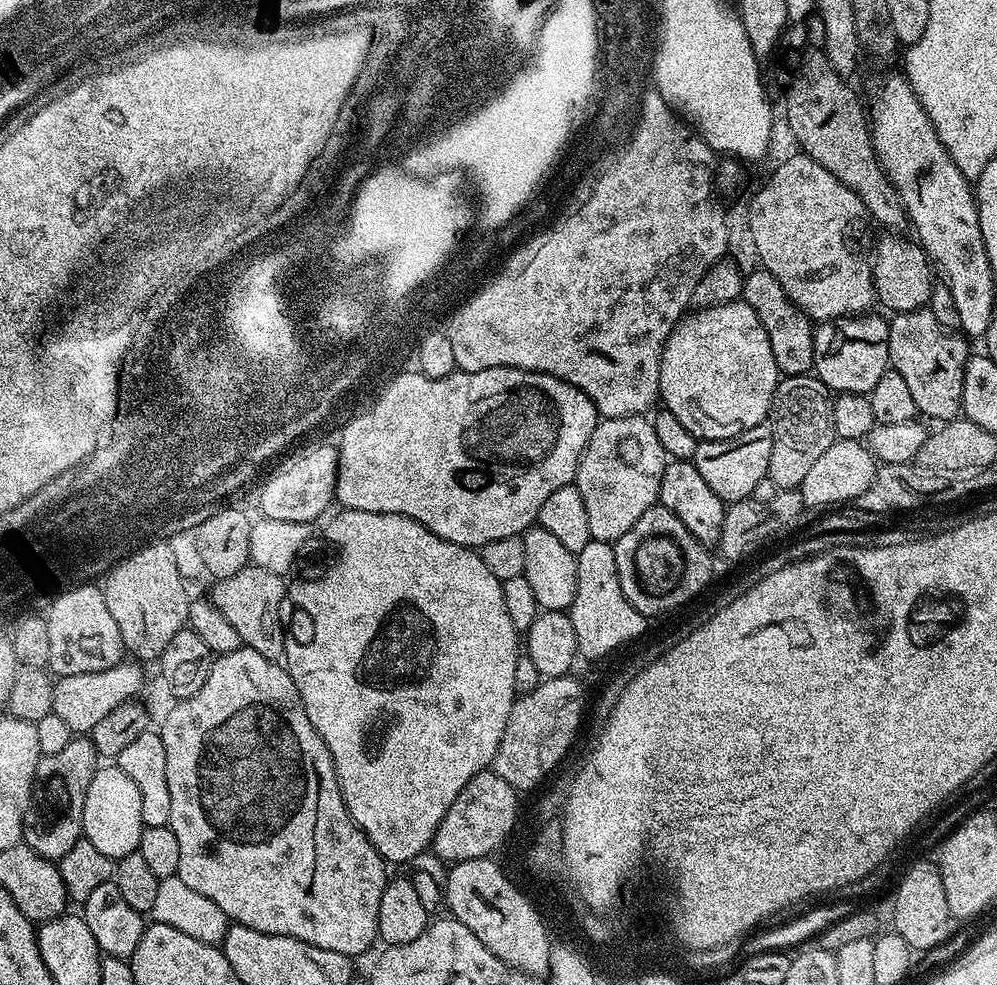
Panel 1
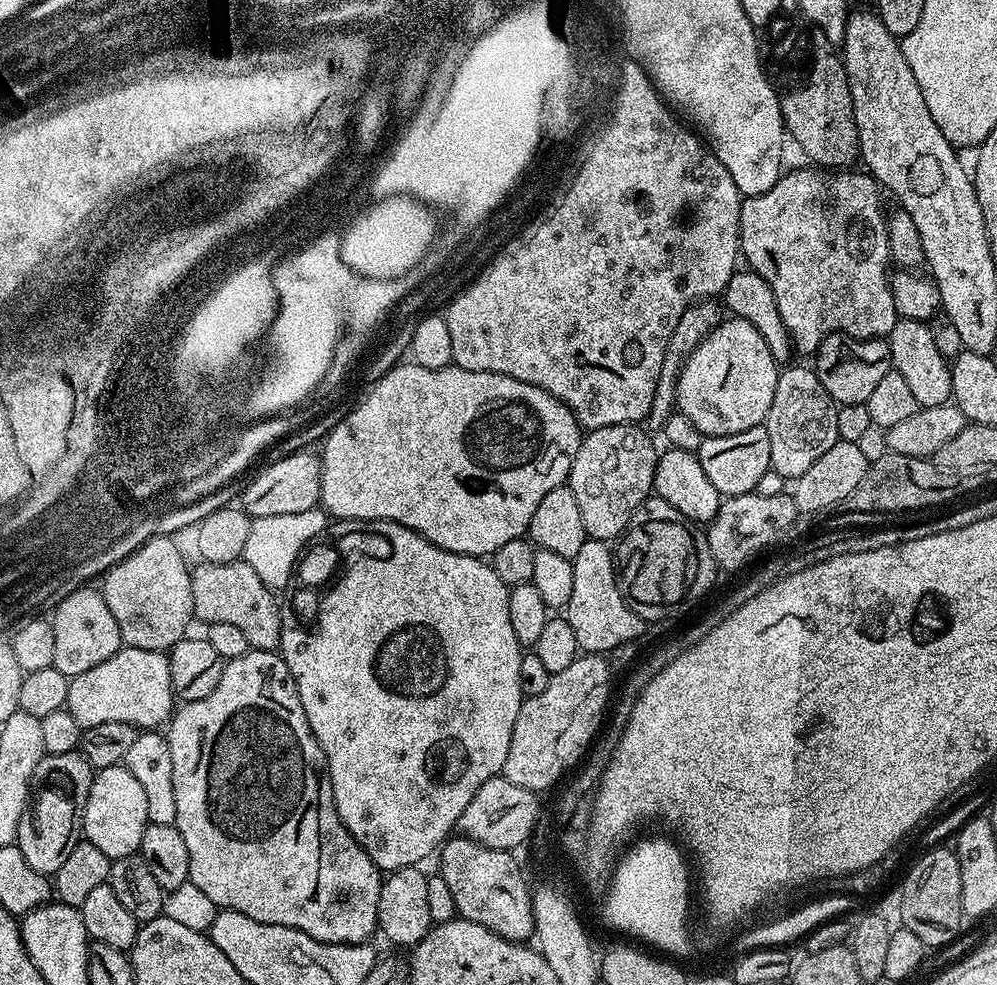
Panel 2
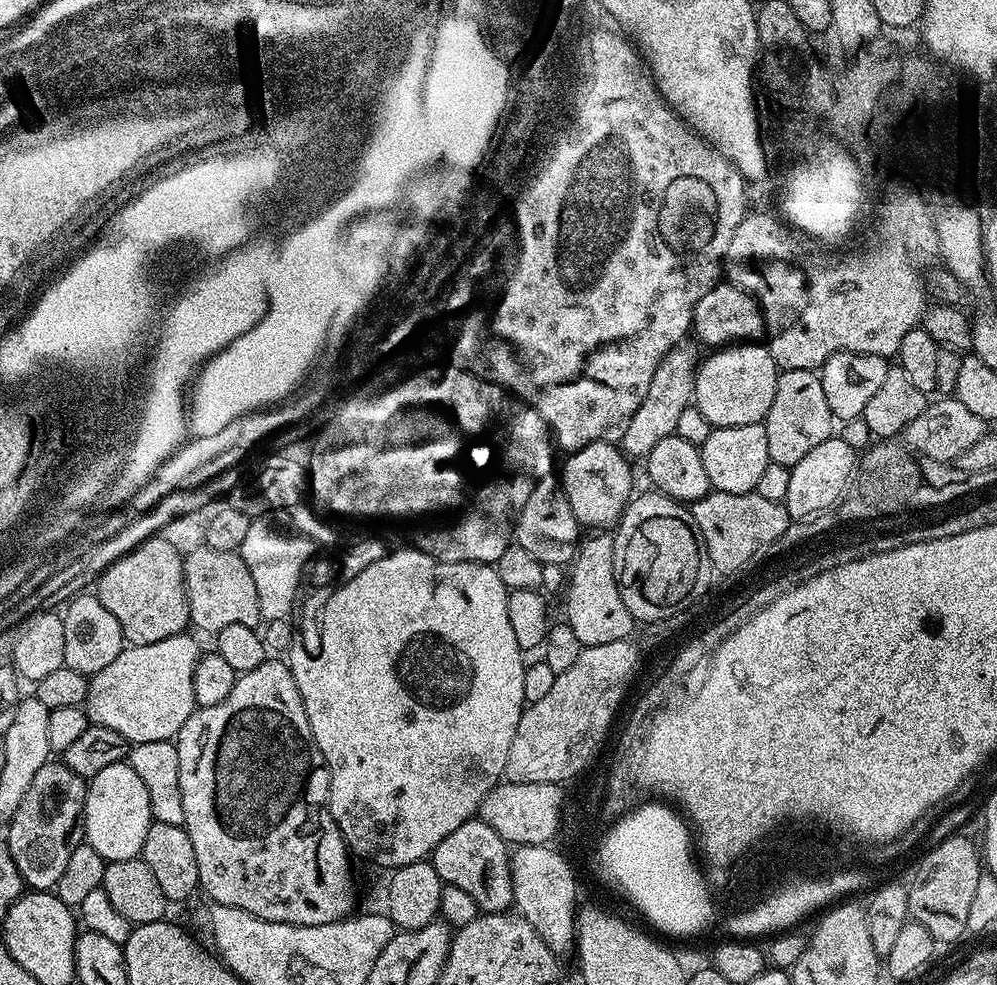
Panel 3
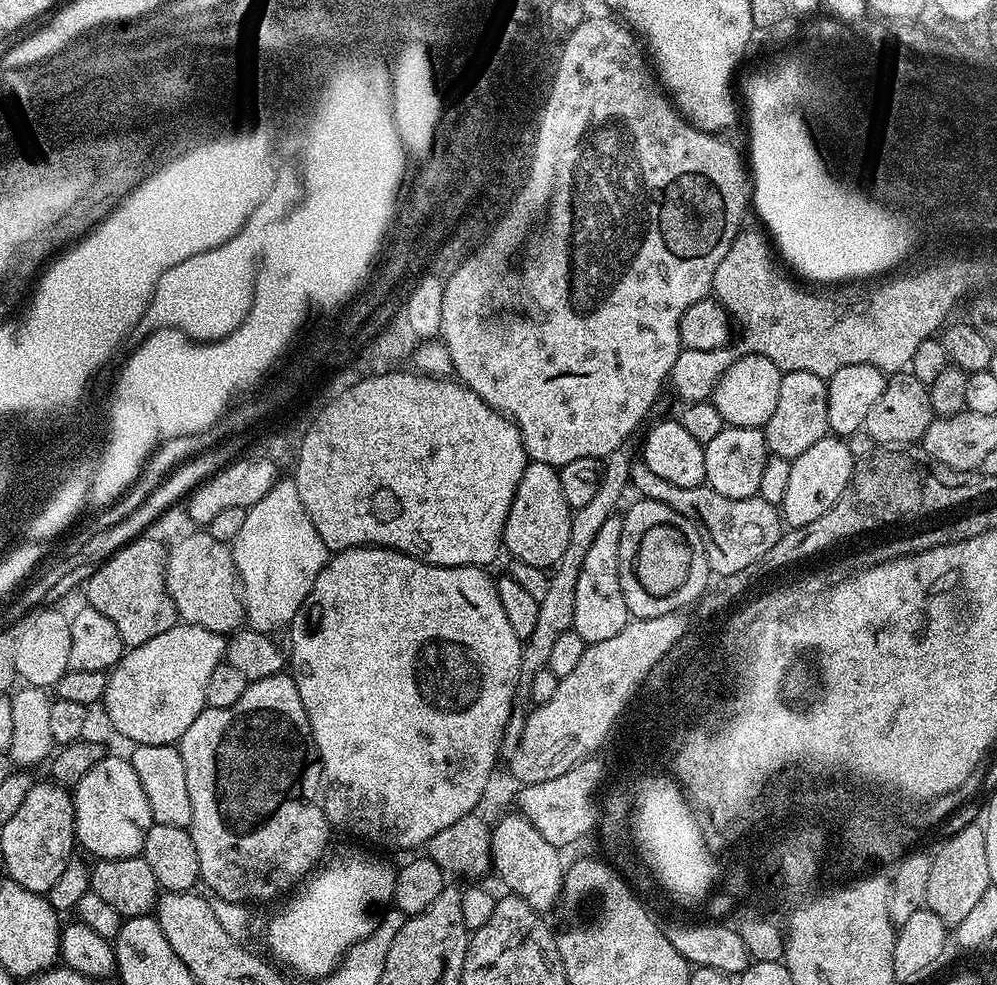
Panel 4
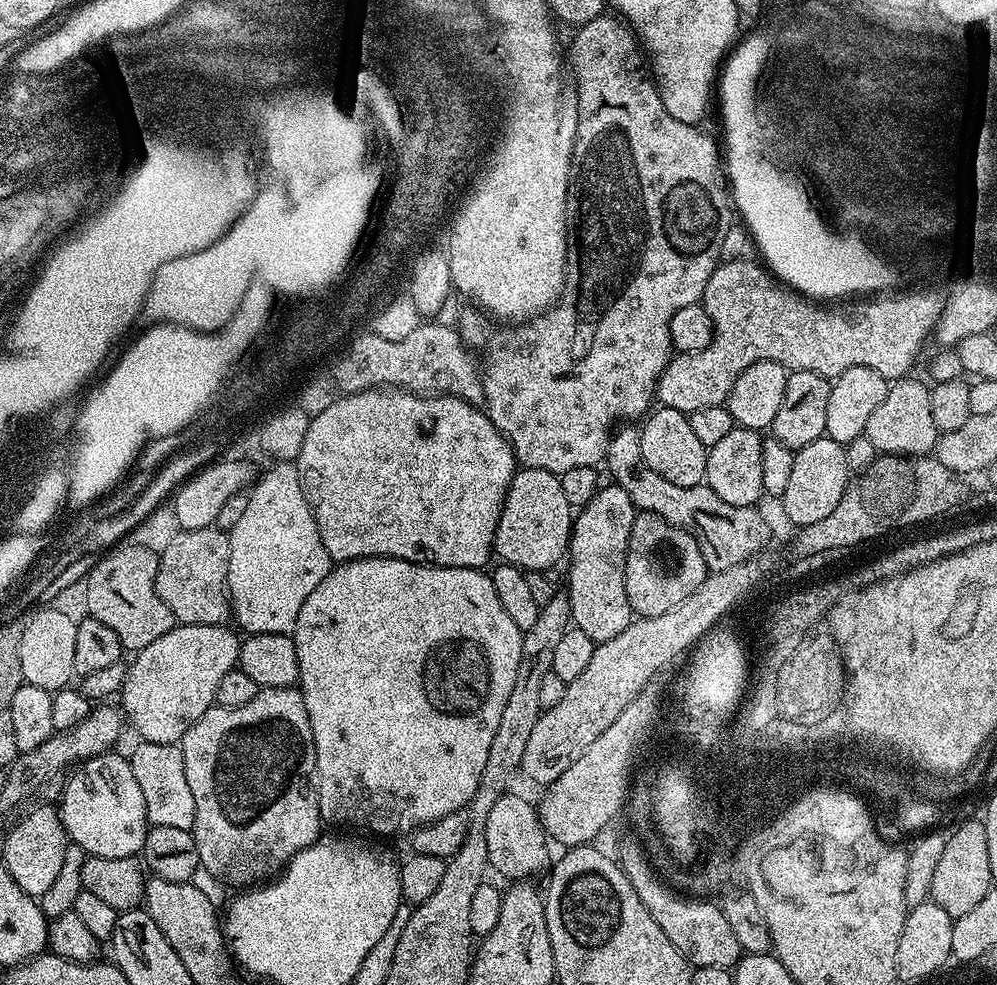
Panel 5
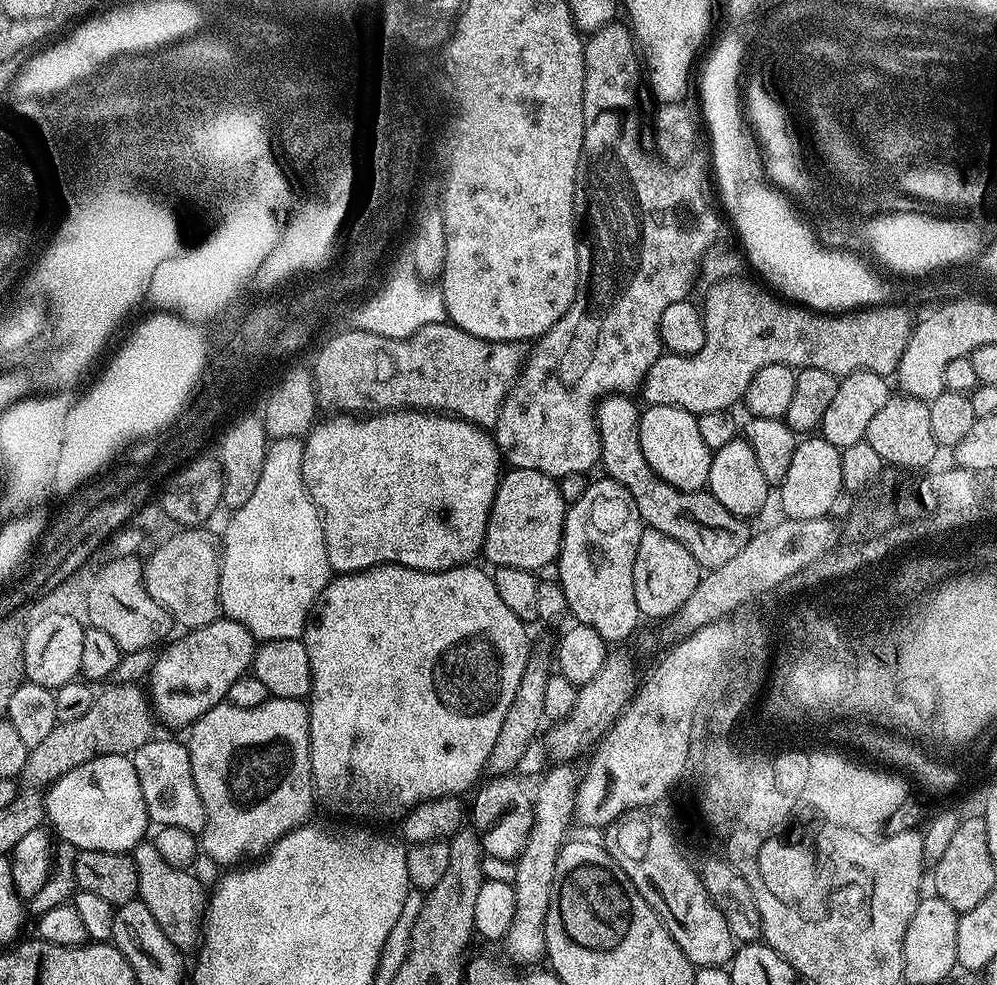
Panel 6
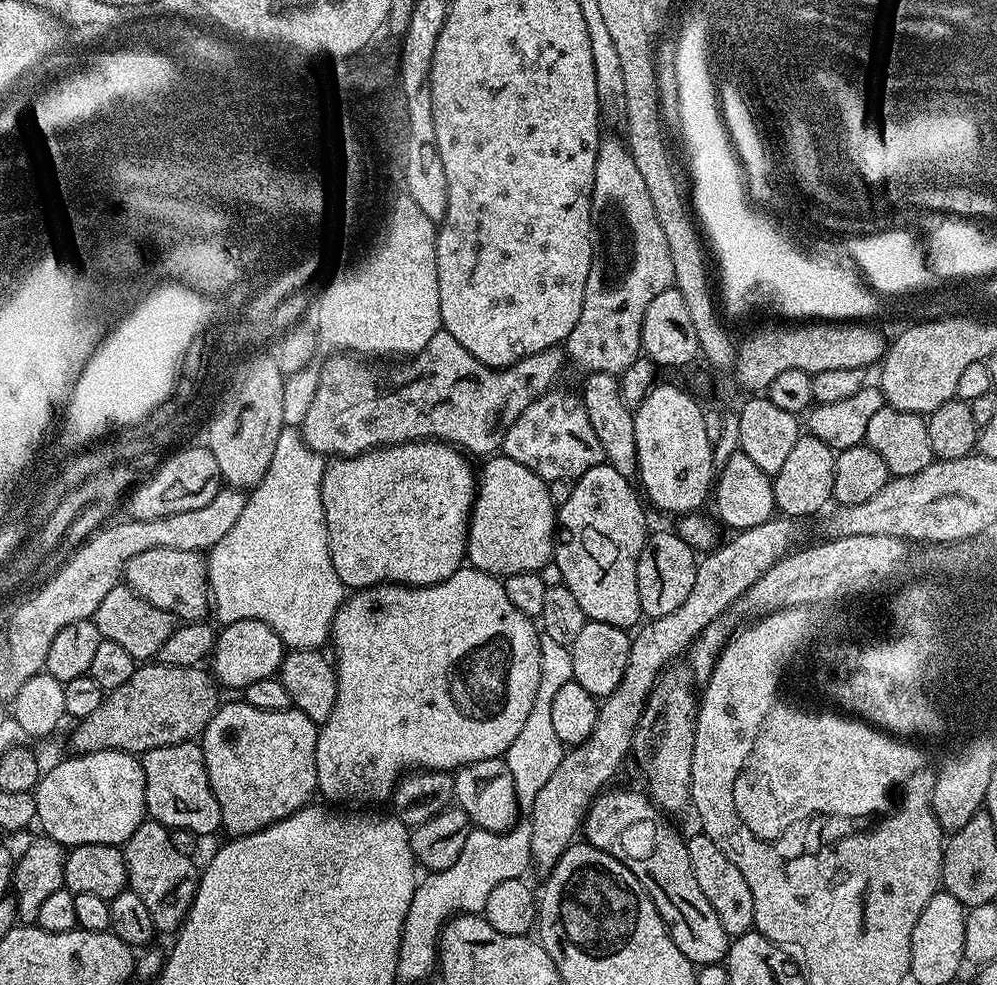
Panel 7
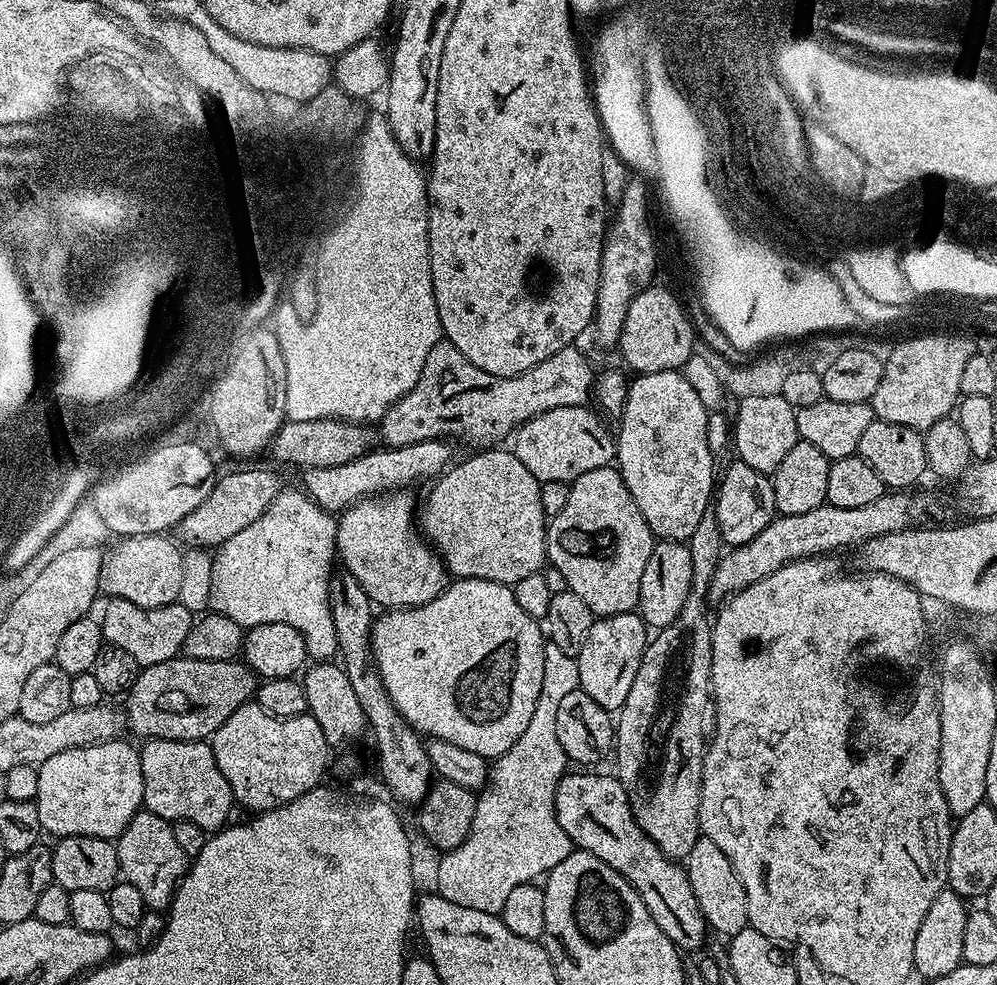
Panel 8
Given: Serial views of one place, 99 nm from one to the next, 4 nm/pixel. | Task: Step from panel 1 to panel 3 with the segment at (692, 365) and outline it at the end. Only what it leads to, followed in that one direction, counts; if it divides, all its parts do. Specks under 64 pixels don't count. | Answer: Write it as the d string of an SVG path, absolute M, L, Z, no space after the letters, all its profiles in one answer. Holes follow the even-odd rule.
M736 342L703 357L696 370L694 406L702 410L713 428L759 424L774 402L778 369L767 347L760 342Z

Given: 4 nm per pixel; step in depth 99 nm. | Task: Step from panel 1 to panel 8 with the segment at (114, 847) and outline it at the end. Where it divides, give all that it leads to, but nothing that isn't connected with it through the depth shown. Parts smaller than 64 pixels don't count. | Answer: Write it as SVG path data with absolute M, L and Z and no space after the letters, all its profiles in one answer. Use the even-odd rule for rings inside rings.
M124 738L107 740L101 744L91 744L85 748L67 748L38 768L38 794L34 801L38 810L40 827L52 838L61 836L89 836L115 841L126 830L130 818L141 811L144 802L144 783L142 782L142 762L140 748L127 744Z

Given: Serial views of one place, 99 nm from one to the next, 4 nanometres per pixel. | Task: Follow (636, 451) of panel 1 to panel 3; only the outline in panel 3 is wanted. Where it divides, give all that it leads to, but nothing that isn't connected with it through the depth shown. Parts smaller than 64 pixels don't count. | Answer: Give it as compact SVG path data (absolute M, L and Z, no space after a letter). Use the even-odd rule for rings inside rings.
M599 440L580 448L567 459L564 469L561 472L559 469L558 479L564 488L566 502L570 502L570 510L574 510L574 518L584 530L611 529L619 521L625 506L634 495L633 461L625 456L623 448L607 440Z

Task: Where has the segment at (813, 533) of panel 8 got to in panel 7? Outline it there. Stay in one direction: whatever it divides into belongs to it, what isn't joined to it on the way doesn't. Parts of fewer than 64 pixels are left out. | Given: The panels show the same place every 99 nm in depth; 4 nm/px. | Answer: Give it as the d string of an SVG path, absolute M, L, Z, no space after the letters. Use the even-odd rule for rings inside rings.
M780 514L753 528L737 531L733 540L725 539L697 563L694 586L690 586L686 602L682 602L682 606L678 606L674 614L648 620L632 636L626 674L622 674L622 682L616 689L599 701L598 718L590 738L565 751L562 762L558 762L558 770L554 770L554 774L550 776L546 786L542 786L538 798L532 803L530 827L532 864L535 867L551 870L558 858L562 858L562 854L583 829L589 806L605 791L607 784L604 783L619 770L624 759L629 759L636 727L660 673L675 658L687 653L692 643L702 634L702 630L706 630L706 626L710 626L710 622L714 622L719 616L725 615L735 605L736 600L742 598L742 594L746 594L746 590L750 590L750 586L754 586L758 578L762 578L762 574L766 574L801 543L800 528L796 524L799 523L795 519Z

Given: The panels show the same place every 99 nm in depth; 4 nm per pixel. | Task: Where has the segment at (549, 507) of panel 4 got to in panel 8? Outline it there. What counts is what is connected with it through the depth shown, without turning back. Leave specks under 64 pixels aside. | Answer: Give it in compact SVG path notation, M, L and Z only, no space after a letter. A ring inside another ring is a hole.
M496 446L491 450L476 450L473 451L473 456L466 457L461 464L459 462L453 463L431 485L433 488L429 490L428 497L422 500L422 507L418 512L418 524L422 529L424 539L435 548L437 556L444 561L445 568L448 569L453 577L462 580L489 580L490 582L515 586L518 582L522 582L522 578L530 578L530 574L540 572L545 567L548 559L549 521L546 519L542 510L541 481L536 480L534 474L530 474L530 470L526 470L526 466L522 466L522 462L518 462L515 451L508 450L508 452L503 452L502 449L503 447Z

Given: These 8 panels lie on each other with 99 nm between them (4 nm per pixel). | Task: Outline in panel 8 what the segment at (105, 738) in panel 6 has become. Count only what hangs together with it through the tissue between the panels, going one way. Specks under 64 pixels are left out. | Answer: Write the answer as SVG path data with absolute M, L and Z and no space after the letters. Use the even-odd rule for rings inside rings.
M181 655L175 660L167 660L166 662L158 662L149 668L141 667L138 678L134 682L134 686L127 692L126 701L128 705L123 705L122 715L126 721L127 731L133 732L139 738L151 738L153 740L202 740L207 741L218 730L218 726L222 726L222 722L226 722L226 718L230 718L230 714L234 714L234 710L238 710L243 704L249 703L255 697L258 687L258 677L247 664L239 659L223 660L222 662L202 662L195 660L189 656Z

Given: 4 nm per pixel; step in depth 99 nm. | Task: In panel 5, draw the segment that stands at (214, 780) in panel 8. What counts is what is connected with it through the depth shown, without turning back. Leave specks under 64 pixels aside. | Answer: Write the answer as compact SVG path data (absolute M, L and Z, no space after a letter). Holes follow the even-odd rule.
M146 740L137 745L130 752L130 759L134 779L142 789L142 798L146 802L149 825L174 826L178 830L191 832L196 817L194 794L190 794L190 785L186 783L186 766L179 743L163 744Z

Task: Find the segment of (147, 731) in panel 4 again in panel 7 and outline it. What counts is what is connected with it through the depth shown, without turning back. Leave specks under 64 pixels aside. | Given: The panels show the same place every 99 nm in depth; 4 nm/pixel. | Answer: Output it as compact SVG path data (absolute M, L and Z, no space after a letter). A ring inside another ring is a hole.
M239 620L219 629L216 647L210 657L210 671L216 683L225 689L243 690L250 686L250 682L262 682L262 678L276 676L284 661L285 651L282 638L278 638L278 634L274 634L266 622Z

